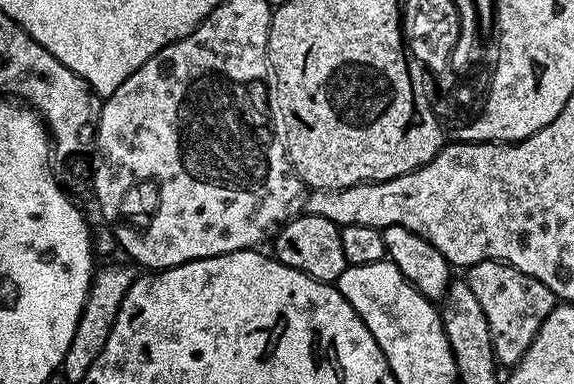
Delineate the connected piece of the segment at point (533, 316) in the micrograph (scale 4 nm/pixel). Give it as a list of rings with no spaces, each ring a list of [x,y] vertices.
[[[484,260],[478,264],[470,264],[467,268],[467,279],[475,298],[479,298],[479,306],[483,306],[483,314],[487,314],[487,326],[491,326],[493,353],[497,355],[497,363],[501,366],[518,364],[523,354],[531,346],[539,326],[551,314],[555,307],[555,297],[543,282],[523,274],[523,270],[502,264],[500,260]]]

